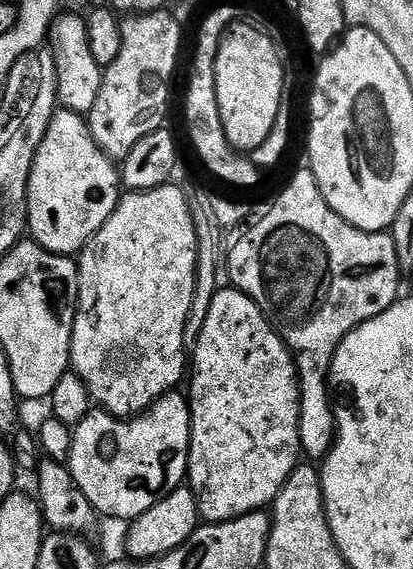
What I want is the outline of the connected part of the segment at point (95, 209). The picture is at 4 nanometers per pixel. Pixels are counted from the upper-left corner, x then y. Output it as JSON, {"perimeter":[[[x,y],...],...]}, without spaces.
{"perimeter":[[[56,109],[46,123],[29,172],[25,222],[30,237],[54,254],[78,255],[113,216],[120,197],[120,171],[93,140],[86,117]]]}

